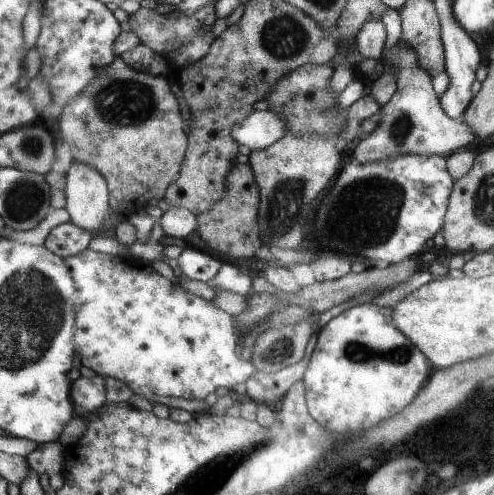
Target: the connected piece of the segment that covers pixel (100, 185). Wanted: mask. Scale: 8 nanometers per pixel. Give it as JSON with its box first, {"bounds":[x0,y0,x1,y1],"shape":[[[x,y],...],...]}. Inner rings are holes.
{"bounds":[65,159,109,234],"shape":[[[74,159],[65,178],[65,208],[71,221],[93,234],[109,212],[106,180],[91,166]]]}

